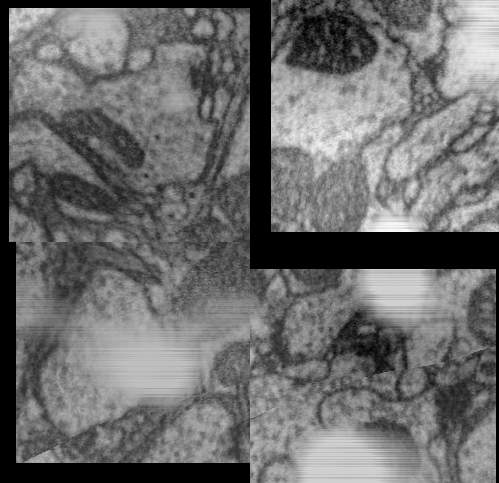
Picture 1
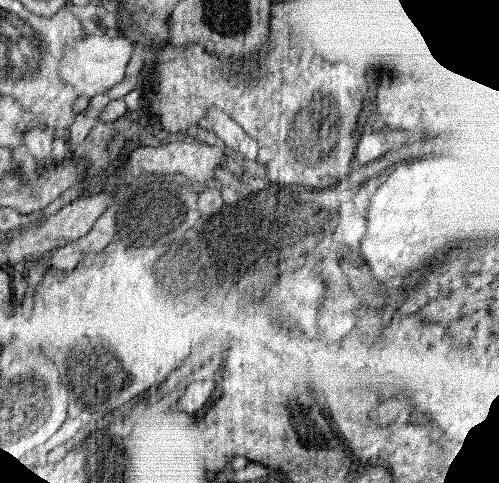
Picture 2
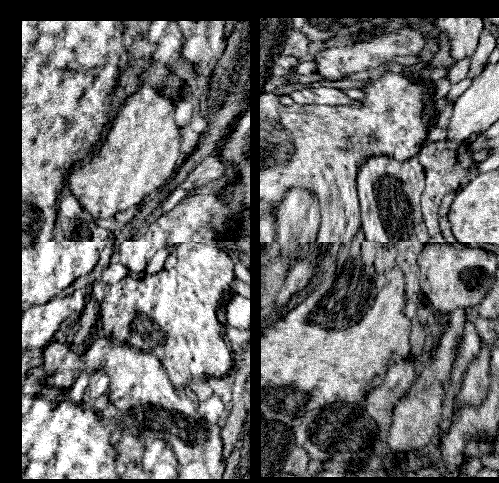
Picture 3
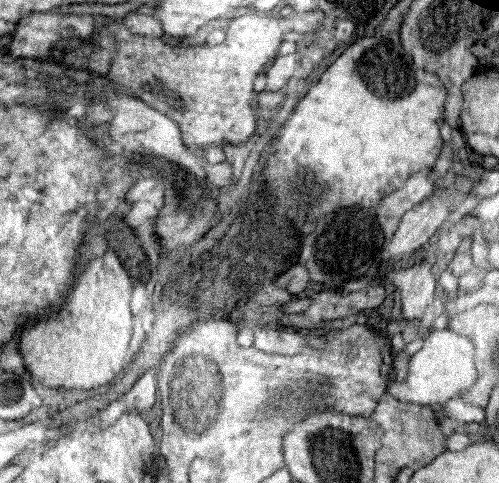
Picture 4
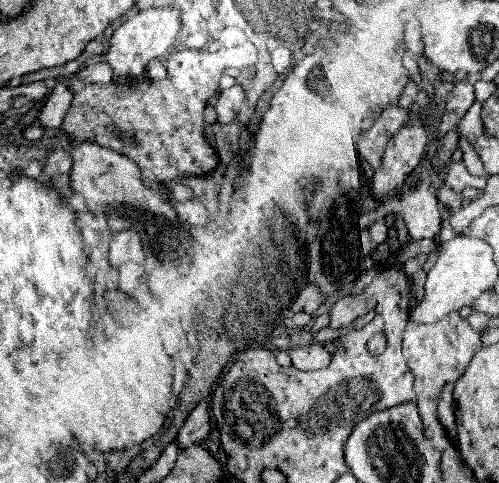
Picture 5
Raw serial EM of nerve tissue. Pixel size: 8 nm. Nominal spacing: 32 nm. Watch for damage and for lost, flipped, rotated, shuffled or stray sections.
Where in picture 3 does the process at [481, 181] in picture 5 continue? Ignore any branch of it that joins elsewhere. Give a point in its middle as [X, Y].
[472, 466]

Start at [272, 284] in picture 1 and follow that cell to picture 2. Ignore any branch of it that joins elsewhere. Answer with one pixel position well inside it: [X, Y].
[210, 200]

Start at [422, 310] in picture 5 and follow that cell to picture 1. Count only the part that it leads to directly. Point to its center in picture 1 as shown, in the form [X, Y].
[429, 345]

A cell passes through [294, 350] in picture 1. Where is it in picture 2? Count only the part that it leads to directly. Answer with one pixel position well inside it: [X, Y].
[197, 161]

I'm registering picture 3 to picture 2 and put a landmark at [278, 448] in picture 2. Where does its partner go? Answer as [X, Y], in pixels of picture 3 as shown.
[153, 295]

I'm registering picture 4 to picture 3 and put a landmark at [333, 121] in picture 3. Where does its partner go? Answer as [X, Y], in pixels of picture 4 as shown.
[278, 376]

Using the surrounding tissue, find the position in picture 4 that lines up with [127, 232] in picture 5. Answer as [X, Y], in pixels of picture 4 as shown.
[155, 180]

